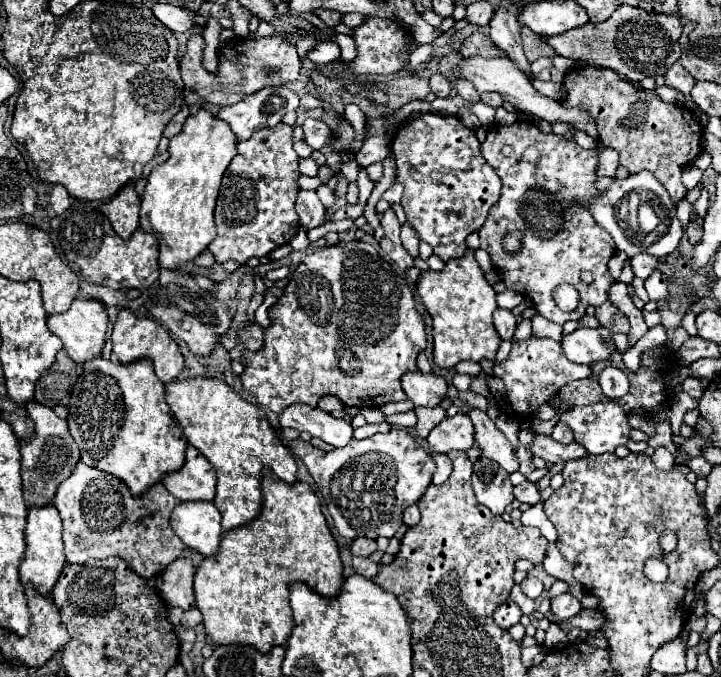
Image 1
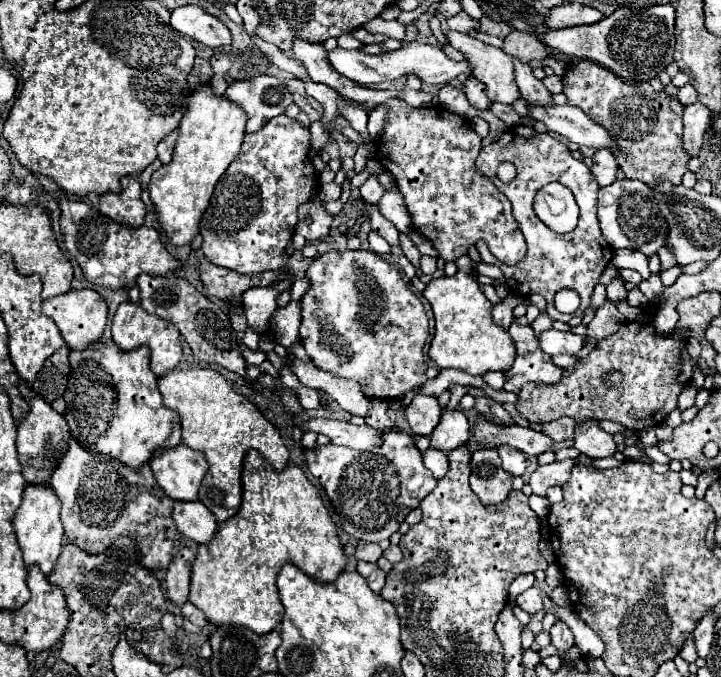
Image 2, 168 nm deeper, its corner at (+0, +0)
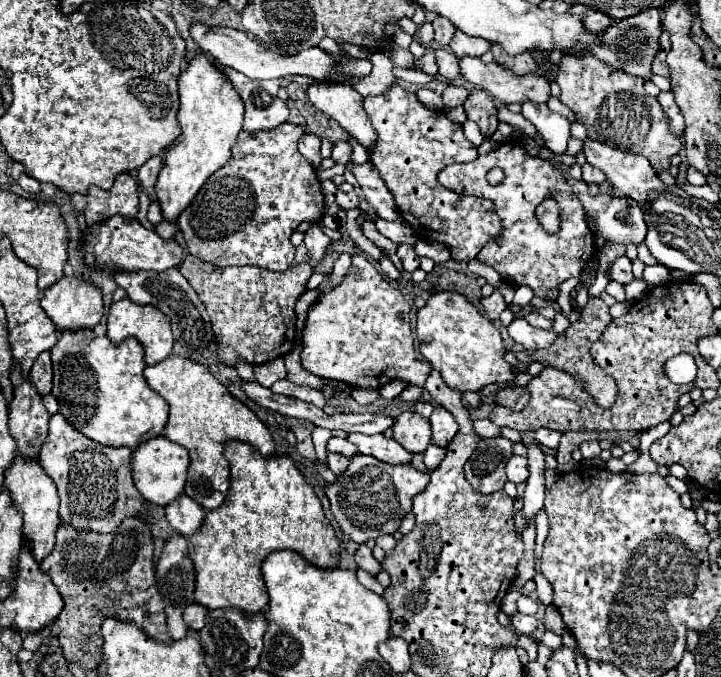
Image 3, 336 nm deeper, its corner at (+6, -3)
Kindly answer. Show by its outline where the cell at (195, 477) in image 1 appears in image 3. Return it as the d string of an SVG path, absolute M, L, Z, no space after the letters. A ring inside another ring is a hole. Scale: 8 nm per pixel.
M154 437L148 439L144 443L140 443L134 451L132 451L132 479L134 485L138 487L140 495L154 503L154 505L168 505L170 501L174 501L176 497L180 497L184 493L184 483L186 483L186 471L190 467L190 457L188 451L174 443L168 441L166 437Z

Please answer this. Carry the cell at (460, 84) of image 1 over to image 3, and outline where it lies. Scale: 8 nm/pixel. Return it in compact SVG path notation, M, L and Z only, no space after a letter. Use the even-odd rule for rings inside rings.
M472 91L464 107L466 107L468 119L480 127L480 133L484 137L492 137L496 133L498 107L490 95L486 95L484 91Z

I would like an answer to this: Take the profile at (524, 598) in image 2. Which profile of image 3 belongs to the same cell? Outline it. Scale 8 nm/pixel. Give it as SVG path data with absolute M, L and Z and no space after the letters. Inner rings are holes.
M516 613L516 615L512 617L512 625L514 625L514 631L516 631L516 633L520 633L520 635L528 635L528 637L530 637L530 635L536 631L538 621L536 621L536 617L532 617L532 615Z

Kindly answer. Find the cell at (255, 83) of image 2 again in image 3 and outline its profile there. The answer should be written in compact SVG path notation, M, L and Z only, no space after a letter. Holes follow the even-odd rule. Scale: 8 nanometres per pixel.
M224 67L222 71L244 101L244 109L246 109L244 129L246 131L272 131L274 127L282 125L288 119L290 109L276 95L282 79L254 81L228 67Z

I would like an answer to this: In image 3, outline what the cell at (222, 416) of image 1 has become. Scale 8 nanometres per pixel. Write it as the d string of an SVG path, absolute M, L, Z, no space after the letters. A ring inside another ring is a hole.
M170 355L168 359L148 365L144 369L146 383L150 389L160 393L166 403L170 405L168 425L164 429L164 437L186 447L190 453L190 467L186 477L186 495L194 501L202 503L204 509L212 511L218 509L226 495L230 483L230 469L222 455L226 439L240 439L246 441L266 457L274 451L274 441L268 427L250 411L244 403L234 399L228 389L200 363Z

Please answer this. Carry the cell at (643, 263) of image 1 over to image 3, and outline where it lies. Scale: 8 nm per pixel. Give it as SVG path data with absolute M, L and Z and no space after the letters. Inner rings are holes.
M626 255L618 257L618 259L612 263L612 267L610 267L610 277L612 277L612 281L618 281L618 283L622 283L622 285L634 279L634 275L632 275L632 263L630 263L630 259L628 259Z

